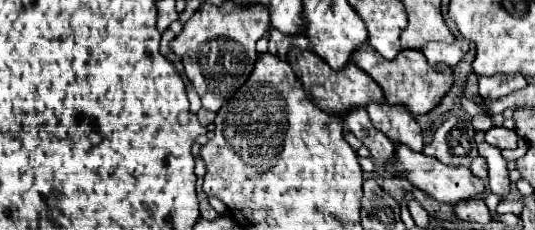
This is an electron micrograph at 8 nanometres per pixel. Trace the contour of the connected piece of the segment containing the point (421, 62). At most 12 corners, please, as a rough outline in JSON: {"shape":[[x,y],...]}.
{"shape":[[365,45],[351,61],[389,105],[415,117],[433,111],[453,69],[429,67],[421,51],[387,61]]}

